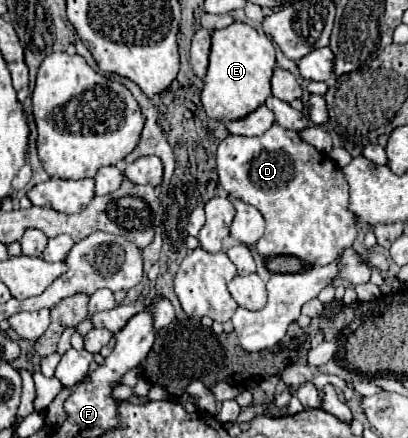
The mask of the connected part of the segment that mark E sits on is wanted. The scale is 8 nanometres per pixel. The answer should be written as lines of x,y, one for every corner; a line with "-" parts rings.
234,22
224,30
214,30
210,66
200,94
206,116
220,122
234,122
258,110
272,96
270,80
274,64
276,52
272,40
268,40
264,34
258,34
252,26

